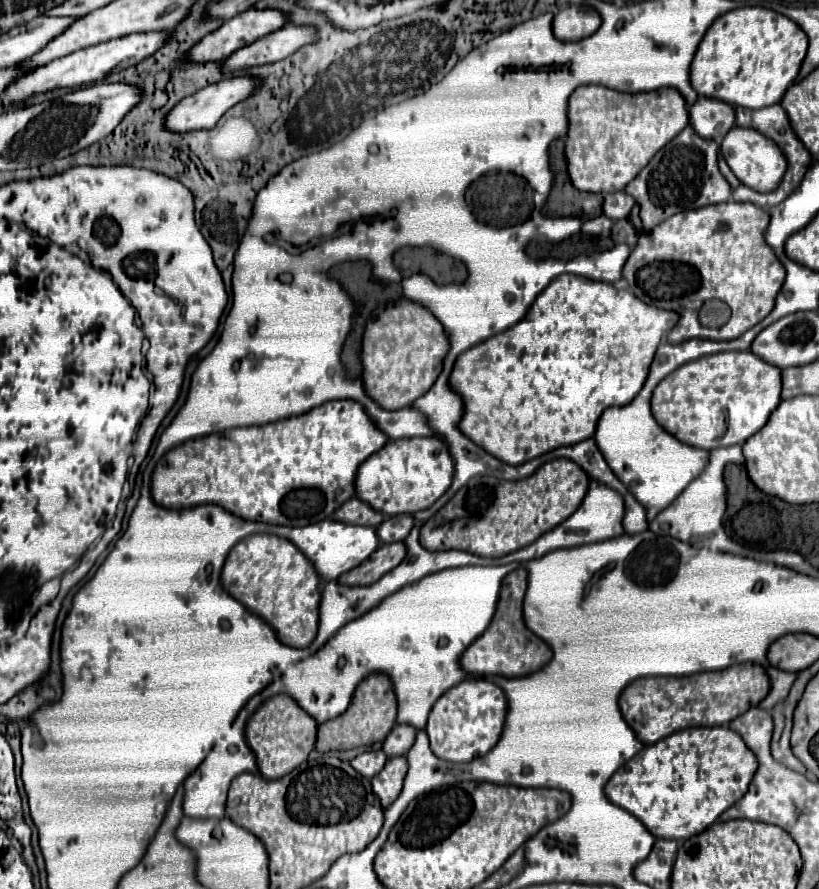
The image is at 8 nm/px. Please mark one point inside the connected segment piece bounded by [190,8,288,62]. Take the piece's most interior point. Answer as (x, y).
(239, 31)

